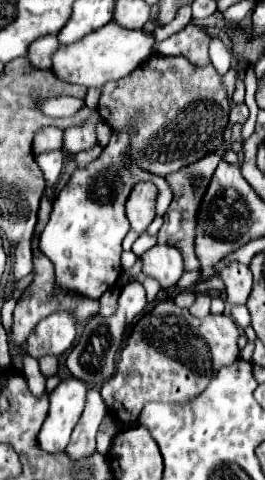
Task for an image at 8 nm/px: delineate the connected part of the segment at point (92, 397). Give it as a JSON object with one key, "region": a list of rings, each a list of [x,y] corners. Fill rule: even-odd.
{"region":[[[92,387],[88,391],[88,401],[86,401],[86,409],[82,413],[82,419],[74,427],[72,439],[66,447],[66,453],[72,459],[82,459],[82,457],[88,457],[90,453],[96,451],[96,433],[98,433],[100,421],[104,419],[106,411],[108,411],[106,403],[102,401],[98,389]]]}

